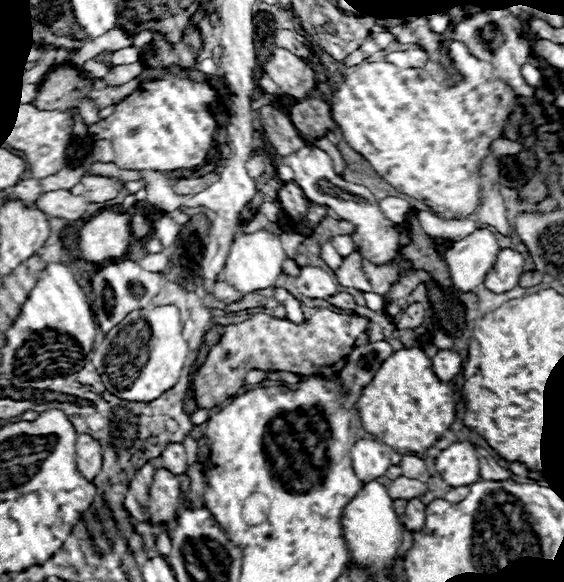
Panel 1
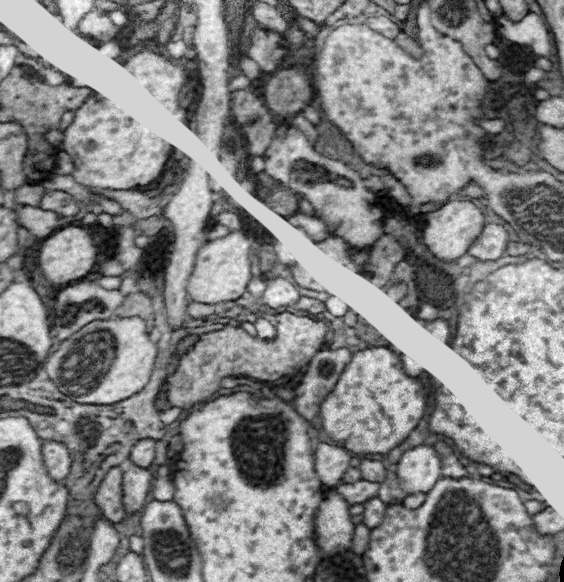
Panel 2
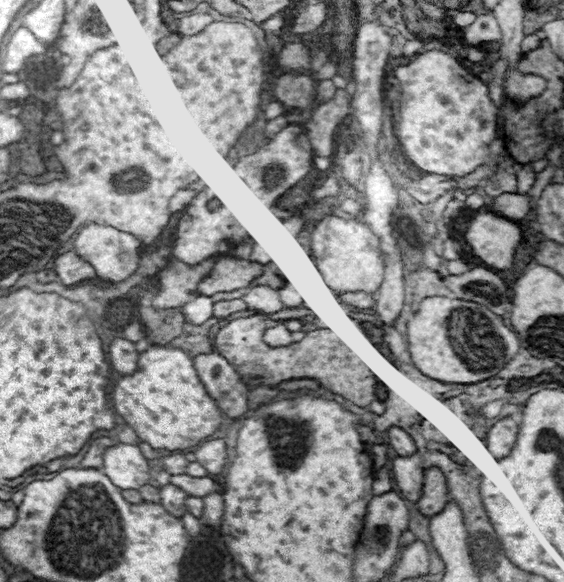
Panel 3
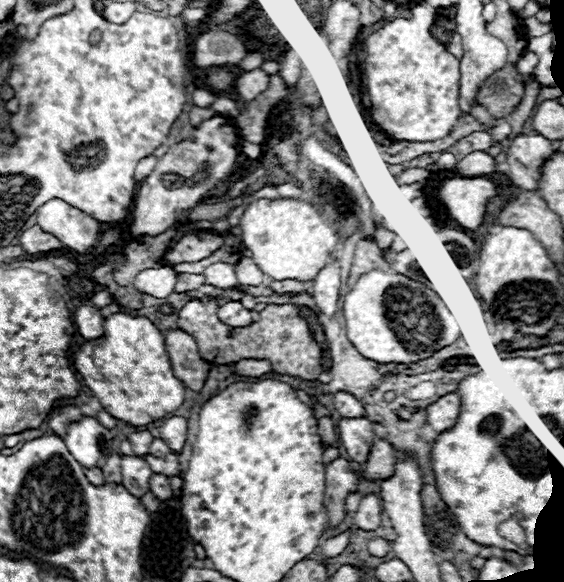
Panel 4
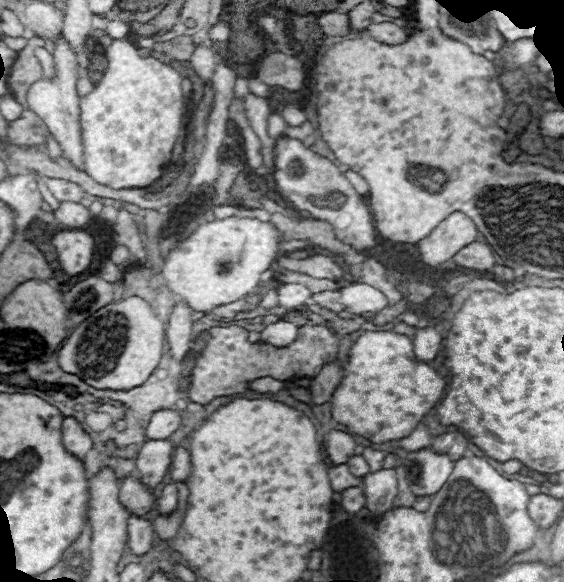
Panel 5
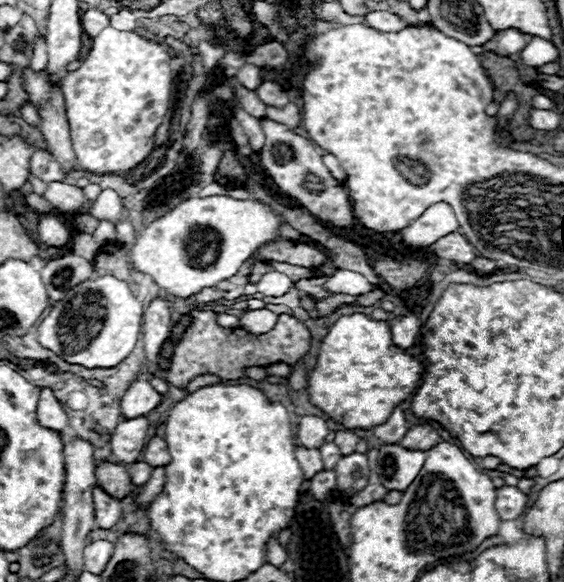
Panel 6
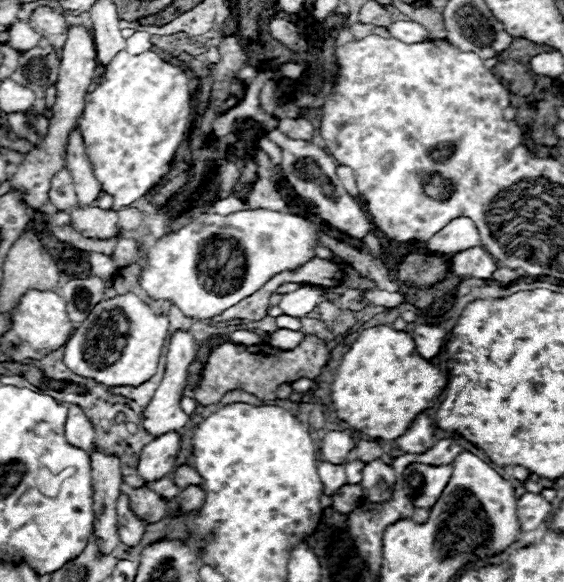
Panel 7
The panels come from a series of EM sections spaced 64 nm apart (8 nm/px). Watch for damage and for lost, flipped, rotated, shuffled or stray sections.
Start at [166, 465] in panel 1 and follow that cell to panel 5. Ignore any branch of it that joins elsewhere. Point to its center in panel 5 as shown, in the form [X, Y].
[161, 424]

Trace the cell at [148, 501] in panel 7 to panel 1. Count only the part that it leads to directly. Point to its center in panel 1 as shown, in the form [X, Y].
[135, 497]

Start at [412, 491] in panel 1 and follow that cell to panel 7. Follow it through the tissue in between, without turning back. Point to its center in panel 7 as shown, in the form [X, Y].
[334, 475]

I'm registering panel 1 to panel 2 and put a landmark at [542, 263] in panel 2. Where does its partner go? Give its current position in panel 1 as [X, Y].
[553, 297]

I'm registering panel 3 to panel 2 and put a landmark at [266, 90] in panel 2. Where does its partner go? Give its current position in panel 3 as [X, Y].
[316, 89]

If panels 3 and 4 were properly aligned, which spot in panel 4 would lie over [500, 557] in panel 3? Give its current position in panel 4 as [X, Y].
[456, 526]

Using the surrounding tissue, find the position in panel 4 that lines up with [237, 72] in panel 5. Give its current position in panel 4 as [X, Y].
[273, 50]

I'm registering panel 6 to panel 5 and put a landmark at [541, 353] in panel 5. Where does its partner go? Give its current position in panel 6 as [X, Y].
[518, 345]

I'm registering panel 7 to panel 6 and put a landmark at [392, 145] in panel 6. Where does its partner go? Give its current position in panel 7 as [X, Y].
[409, 157]

